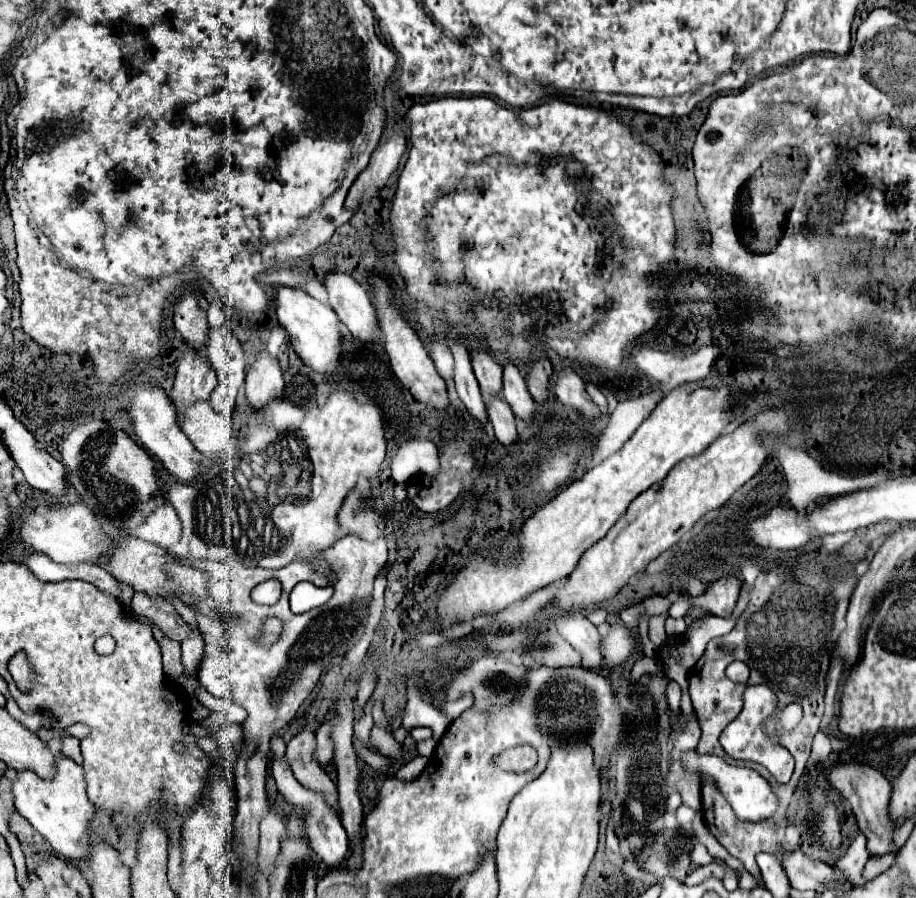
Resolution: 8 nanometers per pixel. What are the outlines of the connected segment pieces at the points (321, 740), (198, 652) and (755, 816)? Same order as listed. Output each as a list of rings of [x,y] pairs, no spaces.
[[[329,721],[321,723],[317,727],[317,747],[315,747],[313,755],[321,765],[327,765],[333,759],[333,741],[329,739],[329,731],[331,731]]]
[[[189,627],[189,633],[187,633],[185,641],[181,643],[181,647],[183,647],[185,675],[193,677],[197,667],[199,667],[199,661],[203,657],[203,639],[201,639],[201,633],[195,627]]]
[[[687,751],[683,755],[683,765],[691,771],[697,771],[699,775],[705,775],[709,779],[713,779],[717,783],[717,787],[721,789],[721,793],[725,795],[725,799],[729,801],[729,805],[733,807],[735,815],[741,821],[761,821],[767,819],[769,815],[775,813],[777,809],[777,797],[771,791],[769,783],[753,769],[745,769],[745,767],[733,767],[729,763],[725,763],[721,757],[715,755],[699,755],[695,751]]]

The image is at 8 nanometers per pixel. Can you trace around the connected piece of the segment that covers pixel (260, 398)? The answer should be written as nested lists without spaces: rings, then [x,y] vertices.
[[[267,351],[255,355],[247,371],[247,399],[253,407],[263,407],[283,391],[283,373],[279,361]]]

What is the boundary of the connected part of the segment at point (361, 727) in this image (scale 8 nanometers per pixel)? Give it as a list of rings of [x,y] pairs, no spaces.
[[[367,711],[361,719],[357,719],[355,721],[355,735],[363,741],[363,745],[365,747],[369,747],[369,749],[373,749],[371,745],[369,745],[369,733],[371,733],[371,727],[373,727],[373,717],[371,717],[371,711]]]

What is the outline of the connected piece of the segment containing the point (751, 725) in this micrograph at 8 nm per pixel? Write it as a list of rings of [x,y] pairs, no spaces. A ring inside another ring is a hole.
[[[767,685],[747,687],[745,693],[743,693],[743,709],[741,709],[741,713],[737,715],[737,719],[733,719],[733,723],[729,723],[725,727],[719,741],[721,741],[721,745],[723,745],[723,749],[725,749],[725,753],[729,757],[759,763],[765,769],[769,769],[769,773],[777,779],[777,783],[789,783],[791,773],[793,773],[793,757],[789,755],[789,751],[781,749],[777,743],[773,743],[761,731],[761,721],[767,719],[775,711],[775,707],[777,707],[777,695]]]

